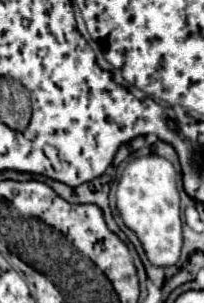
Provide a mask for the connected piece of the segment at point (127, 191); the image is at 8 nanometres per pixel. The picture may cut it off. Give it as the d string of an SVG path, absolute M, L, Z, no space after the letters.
M143 156L133 160L121 174L117 184L117 208L123 222L141 240L147 258L155 266L173 266L180 258L183 244L178 174L171 162L161 156Z

